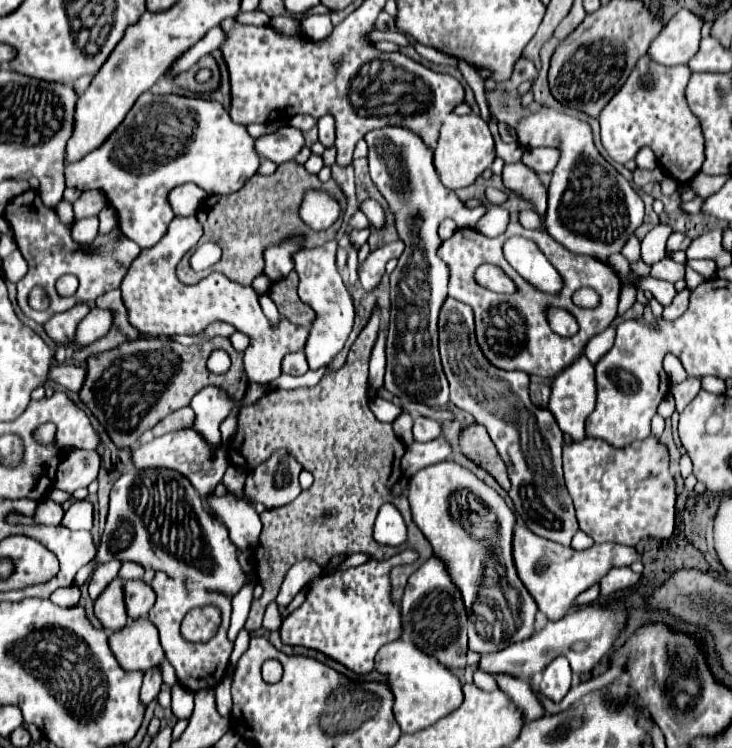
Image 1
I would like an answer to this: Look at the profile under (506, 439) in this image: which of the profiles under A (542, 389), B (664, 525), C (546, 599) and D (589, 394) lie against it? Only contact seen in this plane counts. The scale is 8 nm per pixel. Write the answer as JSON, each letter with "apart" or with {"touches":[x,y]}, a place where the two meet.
{"A":{"touches":[529,392]},"B":{"touches":[567,488]},"C":{"touches":[543,537]},"D":{"touches":[552,415]}}

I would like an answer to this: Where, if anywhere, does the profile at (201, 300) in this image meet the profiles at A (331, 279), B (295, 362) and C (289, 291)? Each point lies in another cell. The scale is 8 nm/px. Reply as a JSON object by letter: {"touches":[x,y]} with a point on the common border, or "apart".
{"A":{"touches":[306,338]},"B":{"touches":[284,356]},"C":{"touches":[293,323]}}

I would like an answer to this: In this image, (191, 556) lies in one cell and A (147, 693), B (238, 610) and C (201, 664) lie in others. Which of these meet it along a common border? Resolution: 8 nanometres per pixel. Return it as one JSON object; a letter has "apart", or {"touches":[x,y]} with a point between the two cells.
{"A":"apart","B":{"touches":[242,588]},"C":{"touches":[190,585]}}

